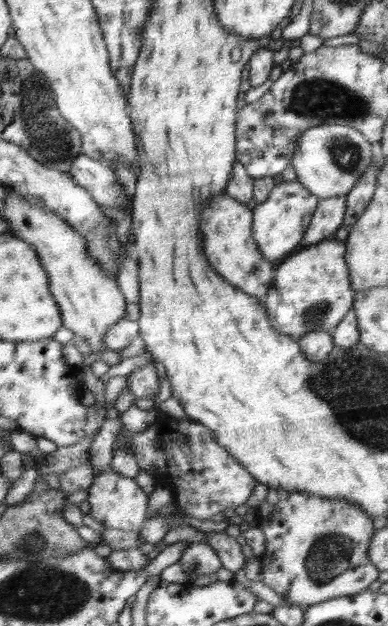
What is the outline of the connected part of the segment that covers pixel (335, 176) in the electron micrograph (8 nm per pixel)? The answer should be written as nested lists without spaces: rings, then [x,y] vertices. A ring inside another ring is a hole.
[[[338,123],[310,127],[296,139],[292,169],[298,182],[319,200],[348,196],[372,163],[372,144],[354,128]]]

